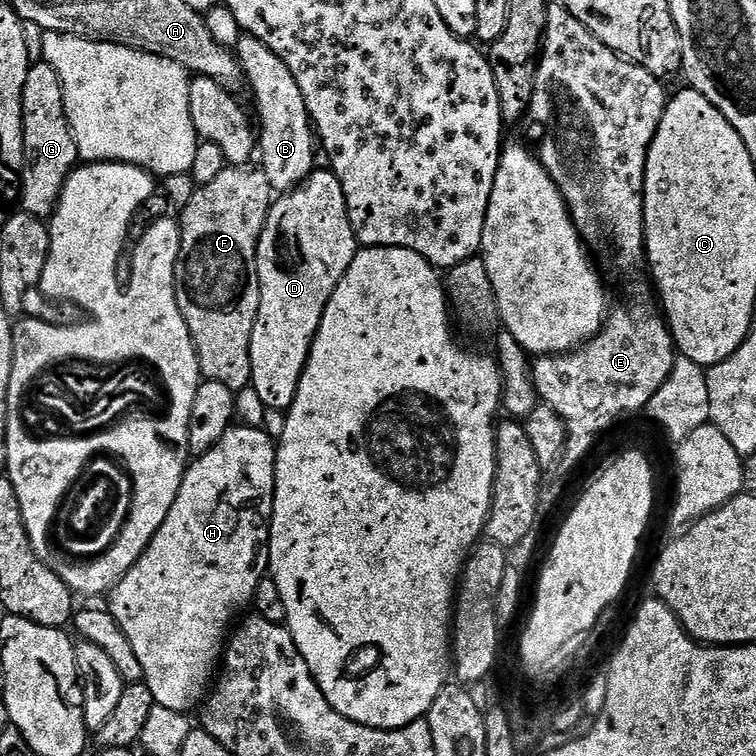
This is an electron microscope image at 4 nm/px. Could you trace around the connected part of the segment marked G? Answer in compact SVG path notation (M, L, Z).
M36 62L29 67L26 74L26 86L22 86L22 114L24 115L24 175L20 178L19 207L26 214L41 218L51 217L56 211L62 190L76 167L80 155L78 146L74 142L74 134L66 118L66 106L62 94L62 82L54 70L54 66L43 62Z

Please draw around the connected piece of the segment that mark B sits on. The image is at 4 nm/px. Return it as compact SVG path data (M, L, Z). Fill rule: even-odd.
M241 35L234 55L240 61L250 92L252 88L256 112L264 127L258 132L259 167L266 174L273 190L280 194L291 192L314 171L315 164L312 163L316 160L316 152L318 156L318 148L314 143L314 125L308 117L302 90L298 90L298 82L294 82L294 74L290 74L286 62L282 62L282 58L278 58L270 46L258 42L253 36Z

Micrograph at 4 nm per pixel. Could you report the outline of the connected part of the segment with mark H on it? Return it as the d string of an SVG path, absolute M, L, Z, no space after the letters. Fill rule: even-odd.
M233 426L218 438L218 442L206 454L195 457L184 472L182 486L178 490L178 498L174 498L174 506L170 506L170 514L166 514L166 522L154 534L154 538L146 546L146 550L130 566L126 575L114 585L110 593L112 605L110 611L123 634L130 640L134 652L138 656L144 671L143 683L147 684L150 694L154 694L157 705L166 710L191 713L201 707L202 701L210 691L210 685L222 664L222 657L226 651L226 641L233 627L232 619L251 605L258 590L259 583L264 580L269 571L268 566L268 527L272 524L272 507L274 506L274 490L276 489L276 450L277 445L267 436L264 428L246 428Z

